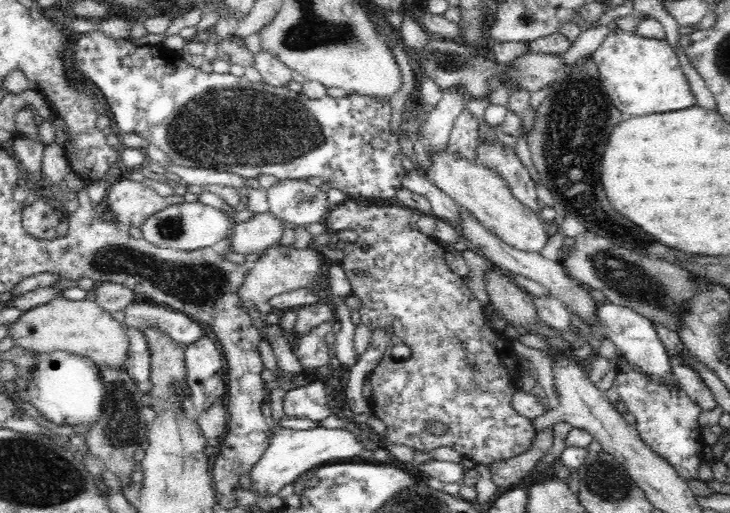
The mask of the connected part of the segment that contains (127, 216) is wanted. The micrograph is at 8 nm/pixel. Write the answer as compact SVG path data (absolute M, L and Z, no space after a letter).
M120 178L108 187L106 208L118 218L123 228L139 227L147 218L172 205L185 204L184 196L160 196L141 182Z

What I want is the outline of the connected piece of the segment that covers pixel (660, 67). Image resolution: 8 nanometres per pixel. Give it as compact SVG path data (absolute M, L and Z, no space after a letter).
M619 28L610 31L593 53L599 77L612 104L632 117L676 112L696 105L676 52L666 40L642 38Z

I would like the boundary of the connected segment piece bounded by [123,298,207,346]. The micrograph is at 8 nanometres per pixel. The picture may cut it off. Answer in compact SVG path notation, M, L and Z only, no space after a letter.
M142 298L136 303L128 304L123 310L128 328L141 331L148 326L157 328L174 342L184 346L196 342L196 339L207 334L199 322L188 318L186 314Z

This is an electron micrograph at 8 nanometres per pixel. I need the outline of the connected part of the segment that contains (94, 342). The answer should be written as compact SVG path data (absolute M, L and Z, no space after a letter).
M63 296L54 298L46 304L23 311L18 320L10 322L8 335L14 337L14 346L21 346L36 353L68 351L88 357L99 366L107 364L110 369L122 369L127 362L127 329L96 300L76 301Z

